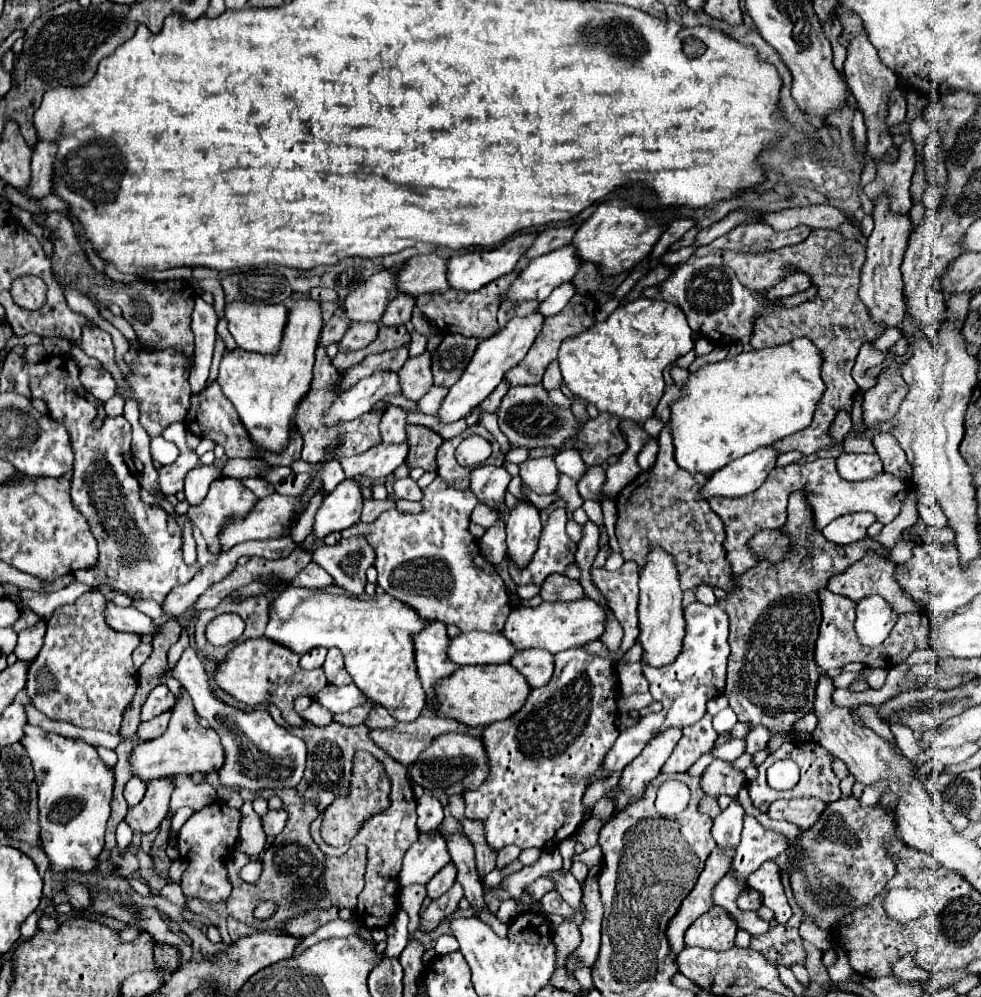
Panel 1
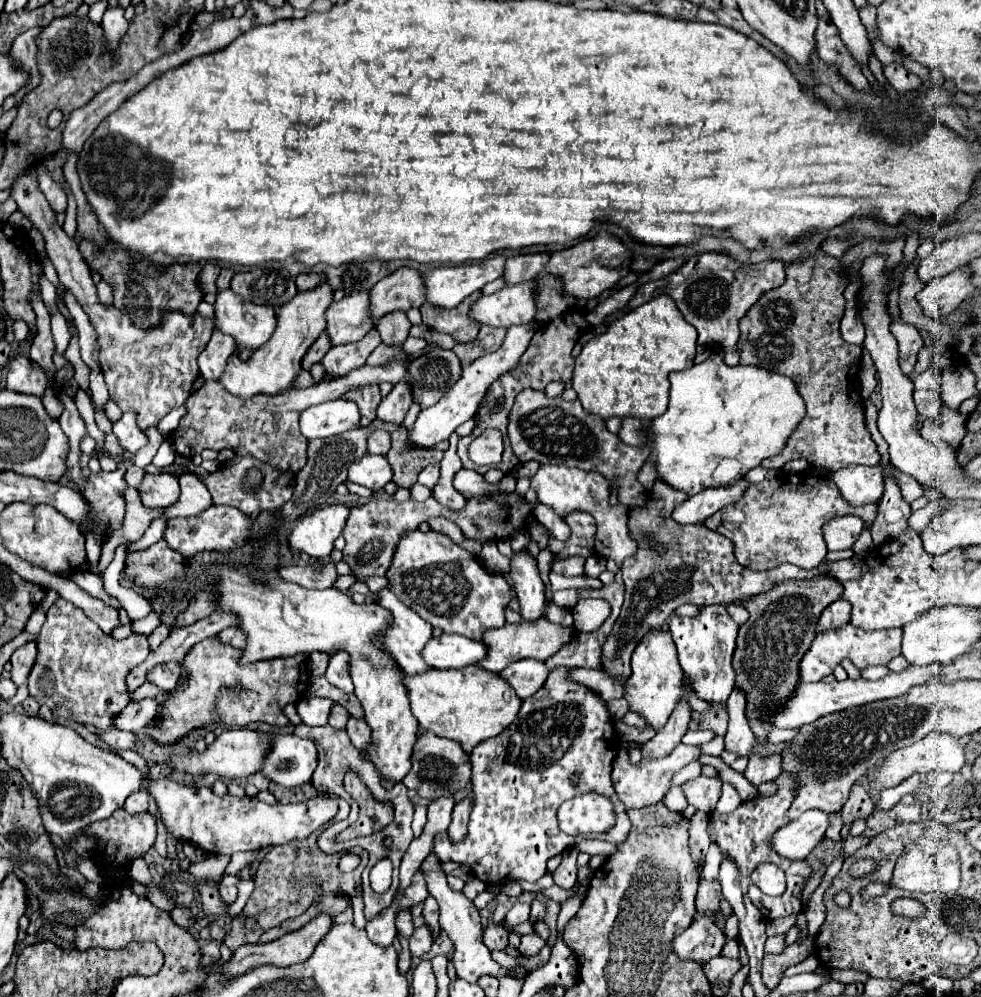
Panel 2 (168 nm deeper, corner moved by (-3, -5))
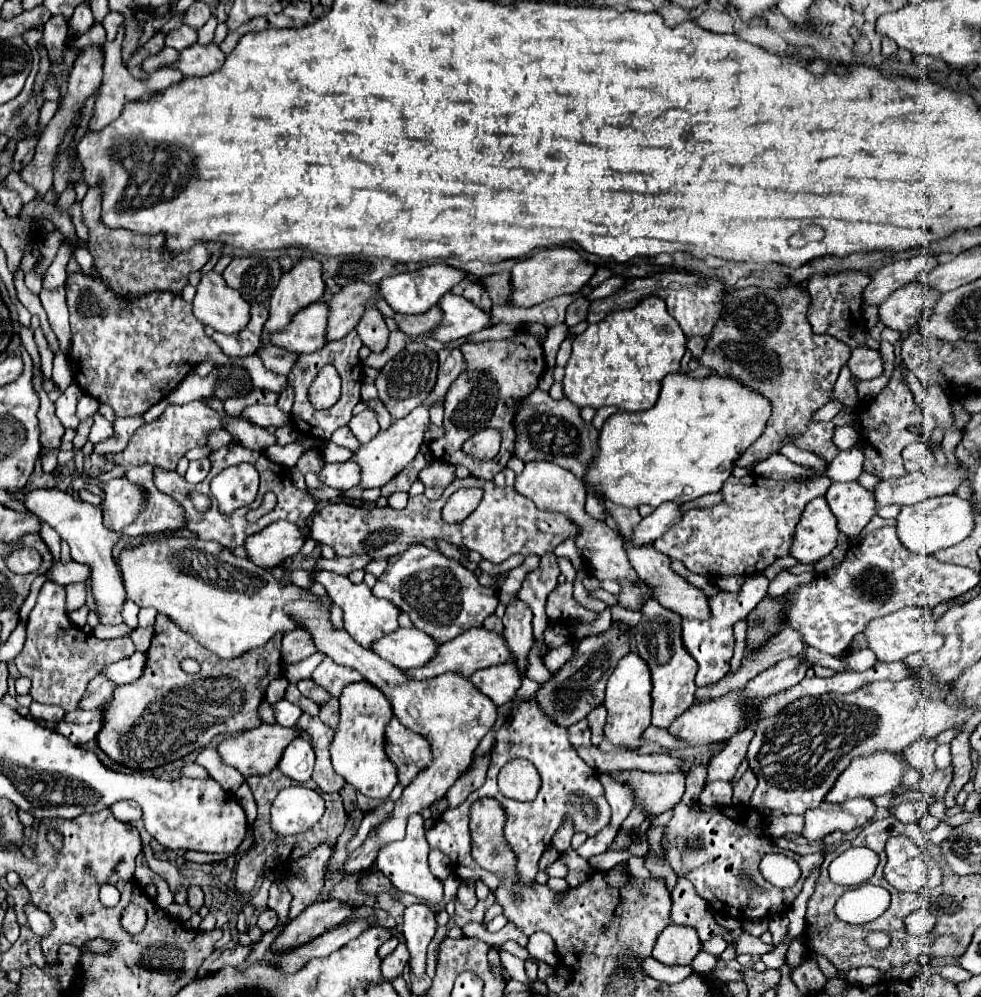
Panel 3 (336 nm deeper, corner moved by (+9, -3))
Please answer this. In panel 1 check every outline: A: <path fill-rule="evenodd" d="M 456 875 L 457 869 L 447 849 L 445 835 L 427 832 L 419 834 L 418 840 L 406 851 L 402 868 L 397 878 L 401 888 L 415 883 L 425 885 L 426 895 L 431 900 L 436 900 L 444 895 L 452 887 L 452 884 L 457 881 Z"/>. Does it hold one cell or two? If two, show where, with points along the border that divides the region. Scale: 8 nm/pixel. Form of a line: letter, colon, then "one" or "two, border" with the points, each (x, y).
A: two, border (451, 862), (446, 864), (426, 885)

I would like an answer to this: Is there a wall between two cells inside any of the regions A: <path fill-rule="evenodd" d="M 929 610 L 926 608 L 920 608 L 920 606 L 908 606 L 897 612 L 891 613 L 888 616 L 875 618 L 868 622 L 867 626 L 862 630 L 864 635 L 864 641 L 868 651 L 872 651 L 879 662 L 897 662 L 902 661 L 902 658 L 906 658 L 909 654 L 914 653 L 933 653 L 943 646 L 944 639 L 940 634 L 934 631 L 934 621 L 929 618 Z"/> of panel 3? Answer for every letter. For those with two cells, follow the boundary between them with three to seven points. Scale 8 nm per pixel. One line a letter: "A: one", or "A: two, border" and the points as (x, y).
A: one

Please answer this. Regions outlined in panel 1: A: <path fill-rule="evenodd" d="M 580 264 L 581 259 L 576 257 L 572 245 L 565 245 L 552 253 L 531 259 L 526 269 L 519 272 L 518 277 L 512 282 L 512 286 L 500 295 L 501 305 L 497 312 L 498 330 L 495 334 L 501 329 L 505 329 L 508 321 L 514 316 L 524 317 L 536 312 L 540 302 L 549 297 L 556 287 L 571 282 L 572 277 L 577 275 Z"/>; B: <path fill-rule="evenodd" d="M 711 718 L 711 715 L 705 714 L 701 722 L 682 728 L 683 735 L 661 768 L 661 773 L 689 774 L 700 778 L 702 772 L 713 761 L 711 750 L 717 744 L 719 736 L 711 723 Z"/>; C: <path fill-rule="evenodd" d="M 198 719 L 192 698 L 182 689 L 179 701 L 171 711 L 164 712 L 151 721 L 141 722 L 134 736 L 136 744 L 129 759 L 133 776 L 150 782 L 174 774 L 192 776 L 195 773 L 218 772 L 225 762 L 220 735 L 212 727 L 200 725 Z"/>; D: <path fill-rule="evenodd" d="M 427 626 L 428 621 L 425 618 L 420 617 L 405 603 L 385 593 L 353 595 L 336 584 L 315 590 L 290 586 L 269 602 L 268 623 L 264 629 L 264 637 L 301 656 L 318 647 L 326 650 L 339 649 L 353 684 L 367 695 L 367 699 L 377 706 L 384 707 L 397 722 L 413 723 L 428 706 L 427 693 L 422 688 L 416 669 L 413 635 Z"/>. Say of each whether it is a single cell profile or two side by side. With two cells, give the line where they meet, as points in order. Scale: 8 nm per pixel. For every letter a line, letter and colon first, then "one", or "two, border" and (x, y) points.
A: two, border (501, 302), (503, 300), (521, 302), (531, 299), (539, 302)
B: two, border (710, 752), (702, 754), (685, 773)
C: two, border (171, 711), (168, 724), (161, 734), (155, 738), (136, 743)
D: one

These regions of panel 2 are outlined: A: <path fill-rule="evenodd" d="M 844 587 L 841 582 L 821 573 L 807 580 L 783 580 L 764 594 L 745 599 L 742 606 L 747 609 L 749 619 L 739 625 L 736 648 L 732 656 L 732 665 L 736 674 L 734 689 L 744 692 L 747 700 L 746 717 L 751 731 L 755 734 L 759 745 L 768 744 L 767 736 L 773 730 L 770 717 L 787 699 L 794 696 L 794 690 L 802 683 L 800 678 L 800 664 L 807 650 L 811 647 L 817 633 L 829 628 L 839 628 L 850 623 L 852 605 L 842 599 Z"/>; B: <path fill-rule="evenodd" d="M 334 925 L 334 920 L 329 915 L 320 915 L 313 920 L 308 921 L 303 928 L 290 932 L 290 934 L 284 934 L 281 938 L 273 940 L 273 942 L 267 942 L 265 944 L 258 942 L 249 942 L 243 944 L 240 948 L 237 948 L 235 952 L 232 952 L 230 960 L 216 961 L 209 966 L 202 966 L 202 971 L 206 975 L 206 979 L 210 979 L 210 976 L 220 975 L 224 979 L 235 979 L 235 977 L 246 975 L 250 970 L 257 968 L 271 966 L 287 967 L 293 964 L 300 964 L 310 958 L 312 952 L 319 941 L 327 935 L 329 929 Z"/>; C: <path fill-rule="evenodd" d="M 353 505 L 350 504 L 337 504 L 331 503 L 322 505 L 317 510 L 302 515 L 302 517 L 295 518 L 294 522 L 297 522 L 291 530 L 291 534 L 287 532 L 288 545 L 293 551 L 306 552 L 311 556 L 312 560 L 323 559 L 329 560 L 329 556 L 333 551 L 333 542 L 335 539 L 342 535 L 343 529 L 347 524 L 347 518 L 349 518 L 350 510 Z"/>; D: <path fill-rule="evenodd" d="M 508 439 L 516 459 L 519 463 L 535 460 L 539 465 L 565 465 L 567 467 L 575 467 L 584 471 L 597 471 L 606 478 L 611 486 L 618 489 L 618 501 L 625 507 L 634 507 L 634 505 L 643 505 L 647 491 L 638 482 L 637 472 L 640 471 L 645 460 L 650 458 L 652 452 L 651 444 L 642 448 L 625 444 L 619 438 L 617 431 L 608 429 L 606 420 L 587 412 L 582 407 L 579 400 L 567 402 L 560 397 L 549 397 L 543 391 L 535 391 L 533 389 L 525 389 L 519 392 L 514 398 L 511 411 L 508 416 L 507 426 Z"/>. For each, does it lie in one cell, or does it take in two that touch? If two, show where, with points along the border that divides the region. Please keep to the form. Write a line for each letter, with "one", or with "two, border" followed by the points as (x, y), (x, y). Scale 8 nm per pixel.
A: two, border (840, 598), (832, 601), (821, 612), (815, 628), (816, 633)
B: one
C: one
D: one

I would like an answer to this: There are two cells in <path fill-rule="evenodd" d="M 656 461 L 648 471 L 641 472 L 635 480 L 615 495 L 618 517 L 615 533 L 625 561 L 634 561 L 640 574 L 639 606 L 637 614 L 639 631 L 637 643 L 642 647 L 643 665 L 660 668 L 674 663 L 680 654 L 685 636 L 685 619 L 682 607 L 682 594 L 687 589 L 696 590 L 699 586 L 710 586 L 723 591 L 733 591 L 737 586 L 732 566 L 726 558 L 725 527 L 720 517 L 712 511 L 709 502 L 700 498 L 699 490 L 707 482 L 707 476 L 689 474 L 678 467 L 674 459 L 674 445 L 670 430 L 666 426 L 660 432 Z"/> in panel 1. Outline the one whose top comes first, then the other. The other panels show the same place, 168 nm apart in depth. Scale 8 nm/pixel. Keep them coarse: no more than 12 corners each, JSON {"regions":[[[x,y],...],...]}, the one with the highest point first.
{"regions":[[[670,430],[614,498],[622,557],[672,555],[682,592],[733,591],[724,524]],[[651,548],[639,572],[643,665],[674,663],[685,636],[672,555]]]}

